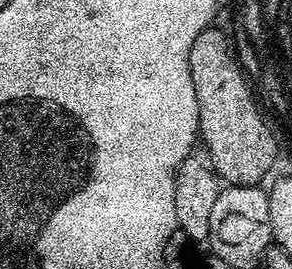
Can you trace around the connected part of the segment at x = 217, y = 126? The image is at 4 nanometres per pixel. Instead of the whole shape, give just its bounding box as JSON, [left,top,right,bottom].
[189,24,273,186]

